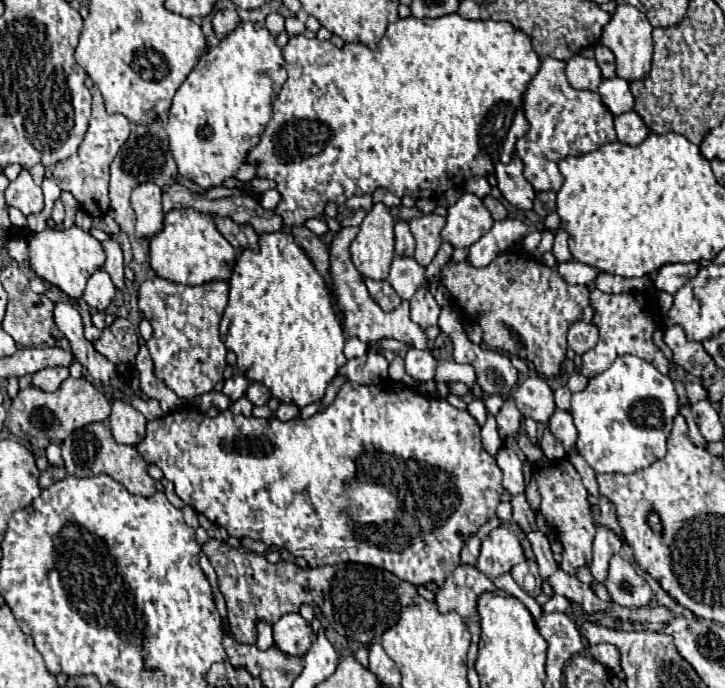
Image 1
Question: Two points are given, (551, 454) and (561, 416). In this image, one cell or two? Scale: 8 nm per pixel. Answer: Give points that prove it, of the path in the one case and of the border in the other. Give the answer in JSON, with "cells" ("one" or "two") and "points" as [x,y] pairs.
{"cells":"two","points":[[548,428],[562,442],[567,453]]}

